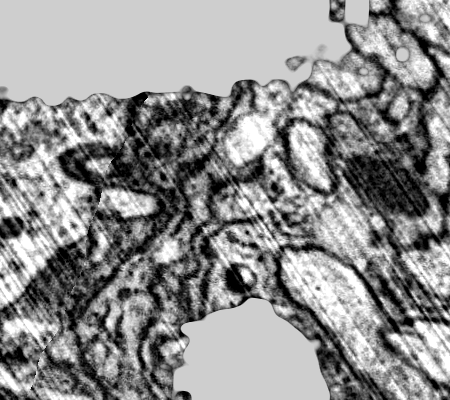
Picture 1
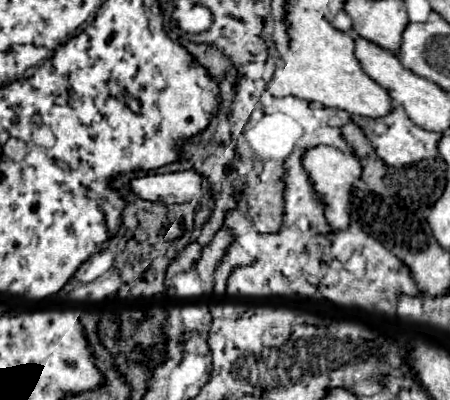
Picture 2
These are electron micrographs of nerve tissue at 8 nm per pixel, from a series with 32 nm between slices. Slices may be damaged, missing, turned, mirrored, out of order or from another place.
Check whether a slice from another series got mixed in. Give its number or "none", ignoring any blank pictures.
none

